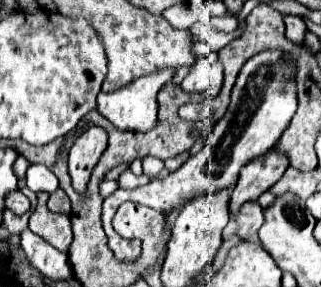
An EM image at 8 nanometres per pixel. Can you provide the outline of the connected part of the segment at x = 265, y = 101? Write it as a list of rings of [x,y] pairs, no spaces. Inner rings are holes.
[[[263,51],[251,57],[233,87],[231,105],[221,121],[213,127],[207,137],[207,145],[193,157],[189,157],[177,171],[169,173],[165,179],[153,179],[137,189],[117,189],[103,201],[103,227],[109,235],[109,249],[113,251],[117,261],[133,263],[141,255],[139,239],[123,239],[113,229],[112,220],[118,207],[126,201],[145,203],[161,213],[171,213],[173,209],[181,209],[195,197],[205,193],[225,191],[237,183],[239,171],[253,161],[255,157],[265,155],[275,141],[281,137],[283,129],[289,125],[291,117],[297,109],[297,93],[295,93],[295,65],[283,51]]]

